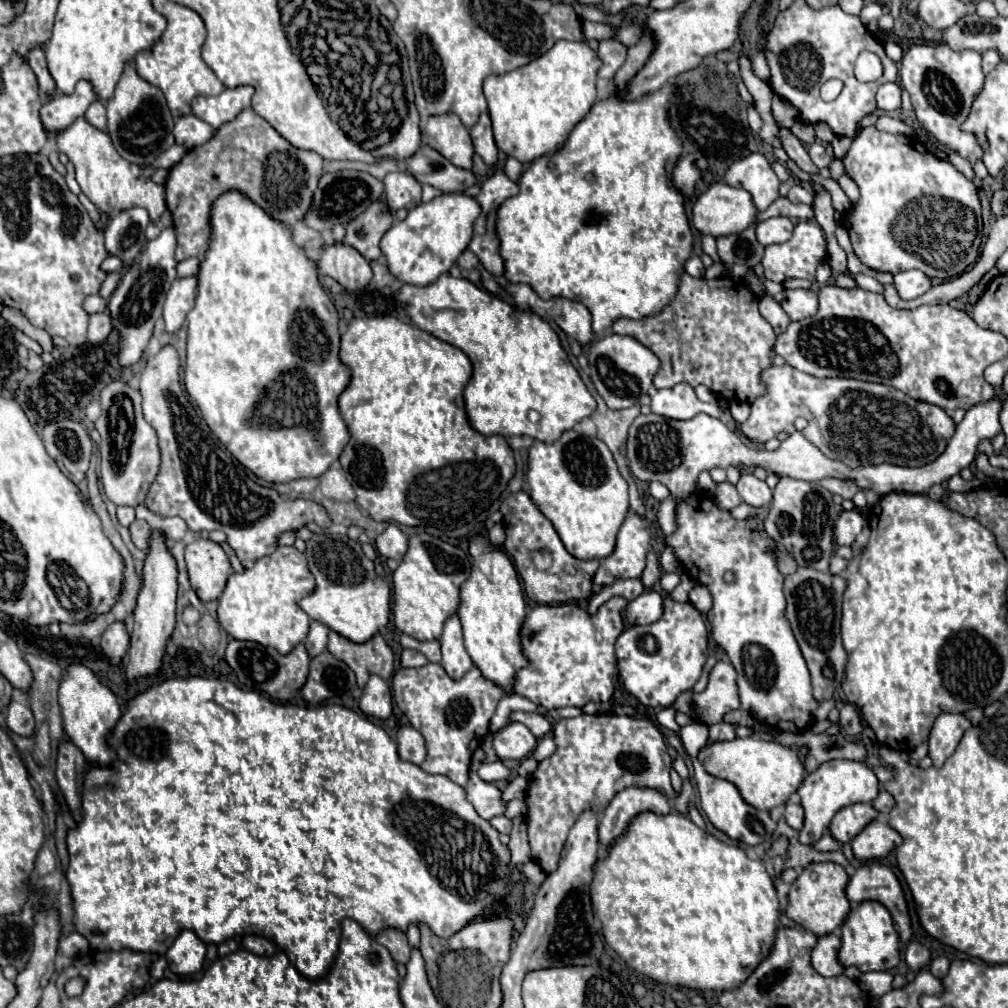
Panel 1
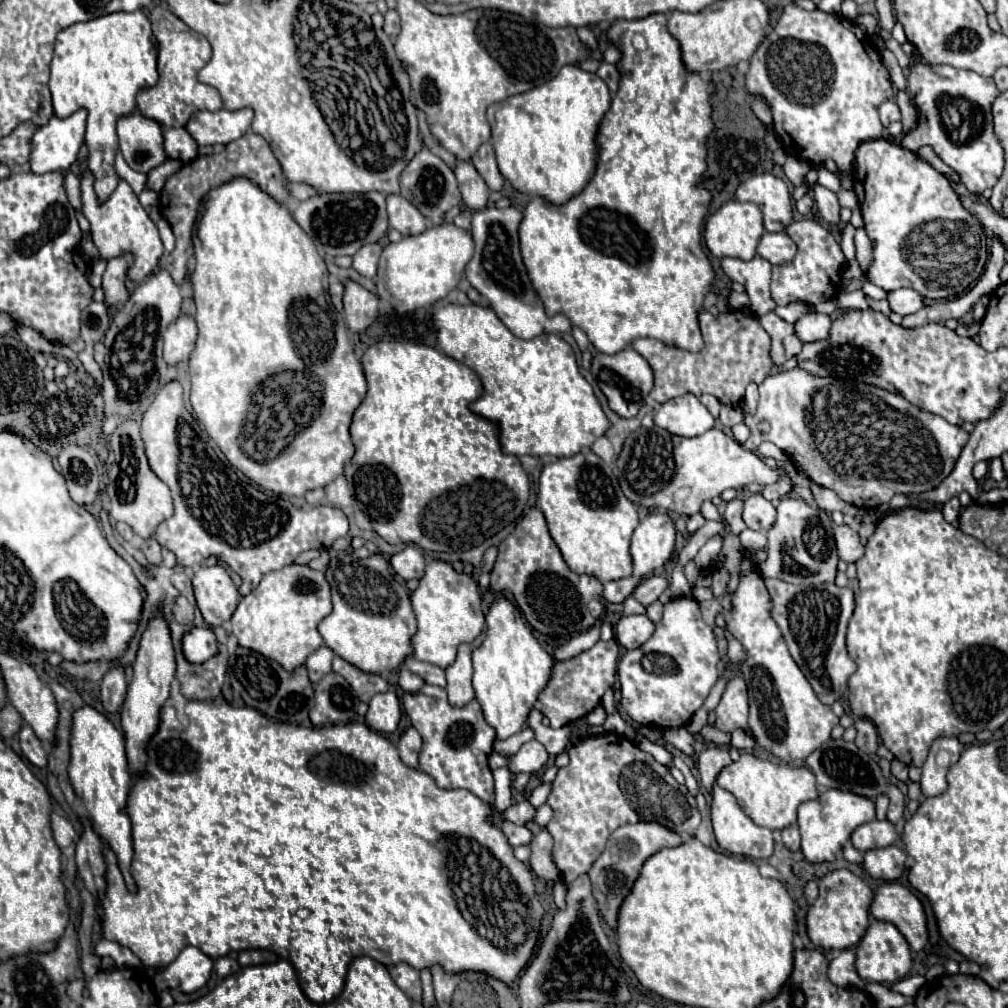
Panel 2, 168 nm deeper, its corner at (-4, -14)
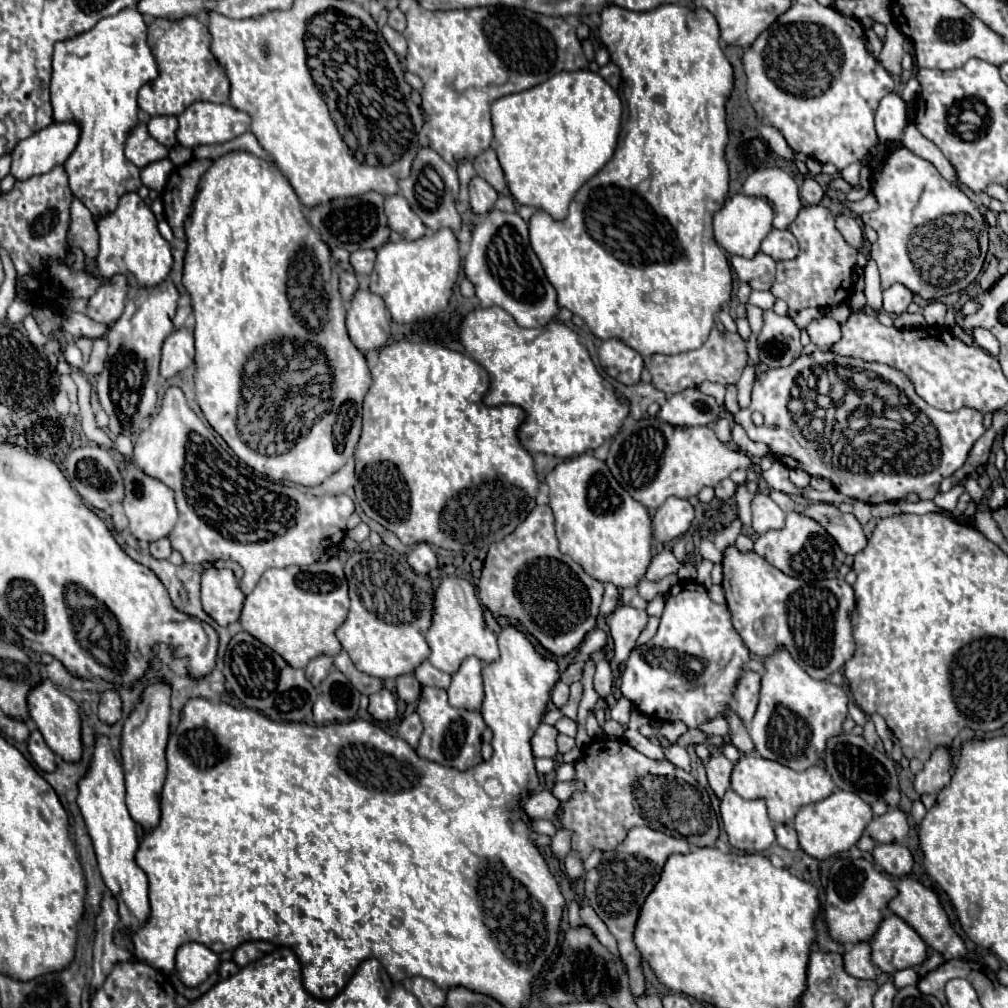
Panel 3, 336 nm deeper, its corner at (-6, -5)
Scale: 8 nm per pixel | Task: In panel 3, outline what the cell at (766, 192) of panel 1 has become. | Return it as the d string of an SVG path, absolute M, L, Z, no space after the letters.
M780 168L756 170L748 176L742 190L746 196L758 196L772 204L774 228L778 230L786 230L802 208L798 184Z

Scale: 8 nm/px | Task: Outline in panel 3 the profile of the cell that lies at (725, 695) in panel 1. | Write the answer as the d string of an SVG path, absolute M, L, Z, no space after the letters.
M752 670L742 672L740 682L734 690L734 700L736 700L736 714L744 722L752 720L758 706L758 694L760 694L760 674Z

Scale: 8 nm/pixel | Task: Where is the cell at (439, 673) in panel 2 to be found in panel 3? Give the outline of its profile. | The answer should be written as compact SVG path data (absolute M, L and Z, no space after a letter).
M422 662L422 666L418 666L414 676L418 678L418 682L422 686L436 686L436 688L442 688L442 690L448 690L448 686L450 686L450 676L436 670L430 662Z

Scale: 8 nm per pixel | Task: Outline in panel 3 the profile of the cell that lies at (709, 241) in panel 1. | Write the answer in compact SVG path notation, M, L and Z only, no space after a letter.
M752 292L750 300L748 300L748 304L758 306L762 310L770 310L774 306L774 302L776 302L776 298L772 296L772 292Z

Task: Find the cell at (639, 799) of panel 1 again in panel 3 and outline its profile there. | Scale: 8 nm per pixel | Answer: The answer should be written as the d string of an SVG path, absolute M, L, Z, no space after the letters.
M636 826L634 830L630 830L622 846L618 846L612 852L604 852L602 862L594 870L586 872L584 876L584 896L588 898L590 906L596 910L600 920L608 926L610 934L618 940L620 954L630 972L630 986L632 986L634 996L642 996L646 992L646 980L640 968L640 956L638 956L638 950L632 938L634 926L640 916L640 908L646 900L644 896L654 890L666 860L672 854L688 854L688 852L690 852L690 846L686 840L676 840L658 830Z

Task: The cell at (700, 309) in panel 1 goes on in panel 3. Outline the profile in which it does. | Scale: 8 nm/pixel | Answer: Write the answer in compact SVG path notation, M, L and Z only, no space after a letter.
M716 328L710 332L708 340L704 342L702 348L678 354L678 356L646 356L644 364L652 374L652 384L664 392L664 394L676 394L686 388L696 388L698 382L710 380L718 384L736 384L744 366L746 366L746 342L740 338L740 334L720 334Z

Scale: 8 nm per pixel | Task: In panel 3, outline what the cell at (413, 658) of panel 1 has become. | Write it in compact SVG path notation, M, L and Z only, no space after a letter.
M402 676L396 680L396 694L406 704L414 704L420 696L420 690L422 690L422 686L414 676Z

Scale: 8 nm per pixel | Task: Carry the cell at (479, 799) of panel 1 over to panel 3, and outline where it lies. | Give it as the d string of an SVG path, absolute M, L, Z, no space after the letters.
M548 790L536 792L524 800L524 812L536 820L554 820L558 816L558 810L560 802Z

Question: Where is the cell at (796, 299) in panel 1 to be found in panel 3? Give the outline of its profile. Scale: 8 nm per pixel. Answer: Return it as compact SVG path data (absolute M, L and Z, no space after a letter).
M822 316L814 322L810 322L810 326L806 328L810 334L810 340L820 348L820 350L828 350L832 348L838 340L840 340L840 324L836 320L832 320L830 316Z

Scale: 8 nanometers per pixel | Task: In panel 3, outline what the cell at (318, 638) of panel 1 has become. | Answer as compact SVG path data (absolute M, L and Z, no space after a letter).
M318 656L318 658L314 658L314 660L306 666L306 678L308 678L314 686L318 686L318 684L326 678L326 674L330 672L330 668L332 668L332 656Z

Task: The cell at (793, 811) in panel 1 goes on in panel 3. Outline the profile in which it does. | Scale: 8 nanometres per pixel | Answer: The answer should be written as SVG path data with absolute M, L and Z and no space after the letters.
M776 824L774 832L776 832L776 842L782 848L798 850L798 836L796 836L796 830L792 828L792 824Z

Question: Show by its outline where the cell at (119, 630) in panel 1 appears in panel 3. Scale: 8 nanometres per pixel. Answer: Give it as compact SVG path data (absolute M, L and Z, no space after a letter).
M108 690L100 698L98 706L98 718L104 724L116 724L122 718L122 702L114 690Z

